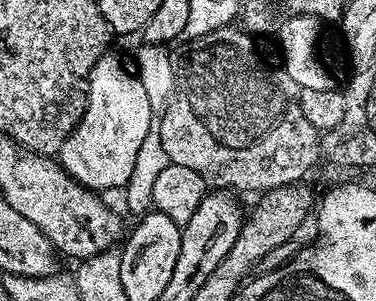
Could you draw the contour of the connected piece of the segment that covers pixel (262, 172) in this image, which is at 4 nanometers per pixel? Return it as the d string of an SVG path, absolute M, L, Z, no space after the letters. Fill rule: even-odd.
M236 24L223 26L219 30L211 31L210 34L200 35L194 41L188 42L184 46L182 53L177 57L177 67L175 66L175 88L172 98L165 105L163 112L159 117L159 128L161 131L161 142L163 151L167 151L170 162L179 167L191 167L191 171L199 171L199 175L205 180L206 186L212 187L217 191L232 191L234 194L253 193L260 195L269 192L270 189L278 189L284 185L298 184L313 169L317 157L319 161L319 130L303 115L301 106L301 90L297 84L289 78L288 75L280 68L272 69L271 66L265 65L261 58L261 53L257 50L257 45L252 36L246 33L244 28Z

